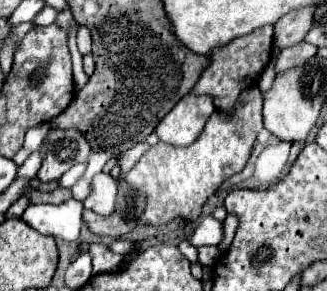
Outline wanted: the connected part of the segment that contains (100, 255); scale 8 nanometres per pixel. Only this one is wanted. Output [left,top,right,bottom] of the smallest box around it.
[89,243,125,275]

